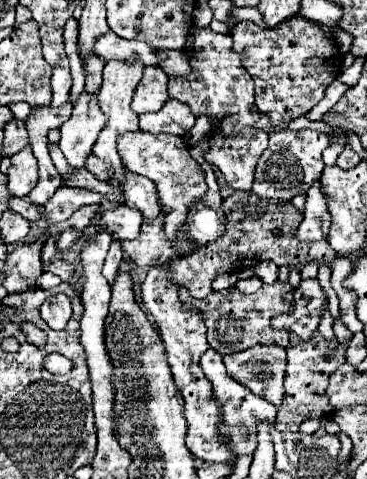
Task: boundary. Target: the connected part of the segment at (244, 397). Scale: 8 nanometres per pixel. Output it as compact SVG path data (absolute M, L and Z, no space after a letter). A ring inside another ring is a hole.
M207 350L201 358L201 368L205 370L205 376L211 378L211 384L213 384L213 394L215 394L215 400L221 404L221 410L223 410L223 426L219 428L219 432L223 432L221 436L231 440L233 444L233 452L237 456L241 454L253 454L255 452L255 446L257 446L257 404L259 406L267 406L263 416L261 418L273 418L275 412L273 412L273 404L263 404L265 398L261 396L255 396L251 390L243 390L243 386L239 382L235 382L233 378L227 376L225 372L225 364L223 364L223 356L215 350ZM271 414L271 416L269 416Z

